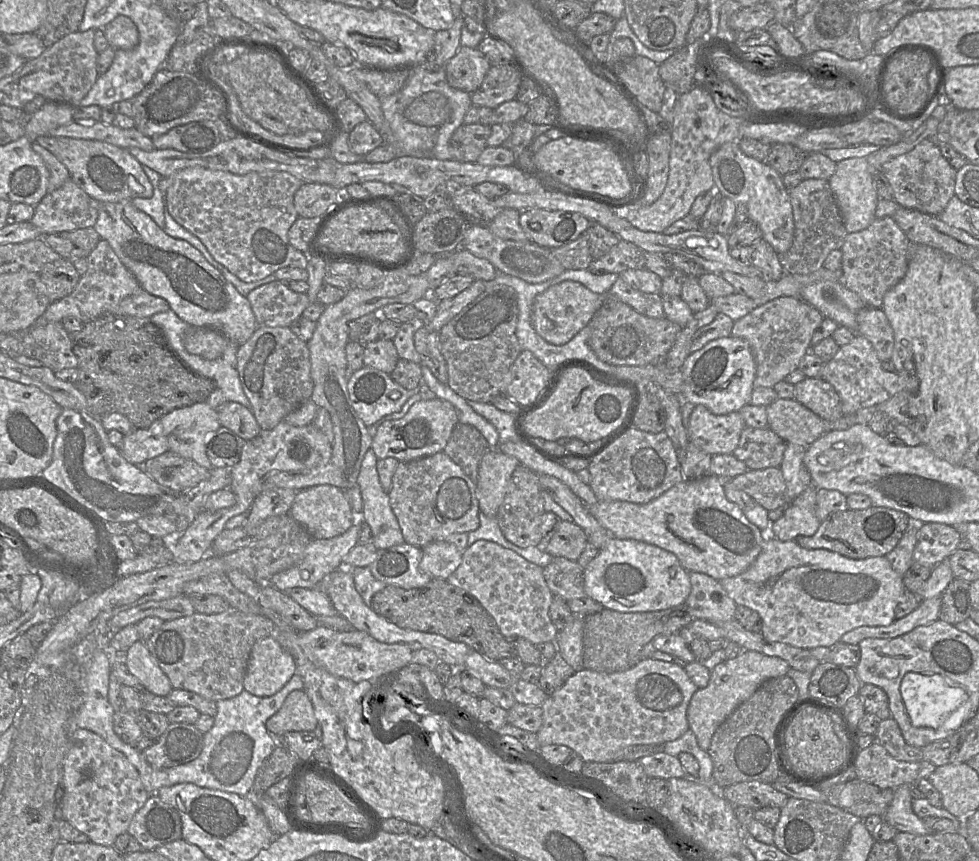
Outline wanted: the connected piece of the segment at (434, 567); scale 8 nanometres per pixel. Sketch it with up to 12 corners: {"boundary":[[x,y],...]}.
{"boundary":[[448,541],[422,548],[419,569],[447,579],[463,551]]}

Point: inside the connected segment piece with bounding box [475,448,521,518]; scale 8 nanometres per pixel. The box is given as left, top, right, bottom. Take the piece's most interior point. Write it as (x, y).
(495, 470)

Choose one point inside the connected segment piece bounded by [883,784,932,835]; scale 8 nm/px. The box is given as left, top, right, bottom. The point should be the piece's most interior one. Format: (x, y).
(899, 814)

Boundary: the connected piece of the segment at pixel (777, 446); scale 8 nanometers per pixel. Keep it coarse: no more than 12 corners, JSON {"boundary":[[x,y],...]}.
{"boundary":[[745,427],[732,453],[748,470],[780,467],[786,442]]}

